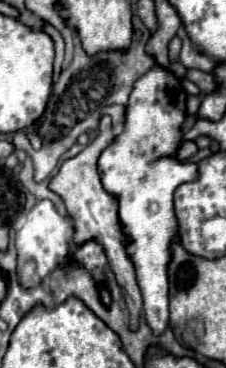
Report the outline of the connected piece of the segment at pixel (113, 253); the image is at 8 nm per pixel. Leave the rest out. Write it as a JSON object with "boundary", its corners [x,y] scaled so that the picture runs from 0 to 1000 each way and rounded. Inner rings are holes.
{"boundary":[[[451,315],[442,321],[442,353],[434,353],[425,375],[354,418],[336,418],[327,429],[301,429],[265,451],[257,473],[221,489],[221,516],[248,522],[283,543],[292,576],[327,598],[327,658],[363,663],[363,658],[416,647],[460,668],[478,717],[513,745],[513,761],[522,761],[522,772],[540,783],[540,799],[558,810],[558,832],[575,842],[575,891],[602,897],[611,891],[611,864],[628,853],[628,799],[619,799],[619,783],[611,783],[611,766],[602,766],[593,723],[584,723],[584,712],[558,690],[558,674],[549,674],[549,641],[540,641],[531,603],[522,603],[522,576],[513,576],[522,554],[451,511],[442,473],[434,473],[434,457],[425,457],[425,435],[434,435],[442,413],[496,386],[496,375],[504,375],[504,364],[496,364],[496,348],[487,348],[487,315]]]}

